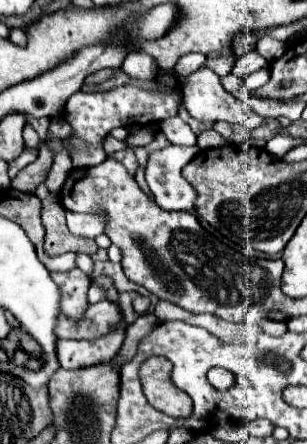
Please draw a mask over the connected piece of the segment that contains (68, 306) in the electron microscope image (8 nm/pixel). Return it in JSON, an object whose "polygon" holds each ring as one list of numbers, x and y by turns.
{"polygon":[[71,268,69,272,51,272,53,282,61,290,61,312,69,318,79,318,87,304,87,290,89,290,89,276,79,268]]}

